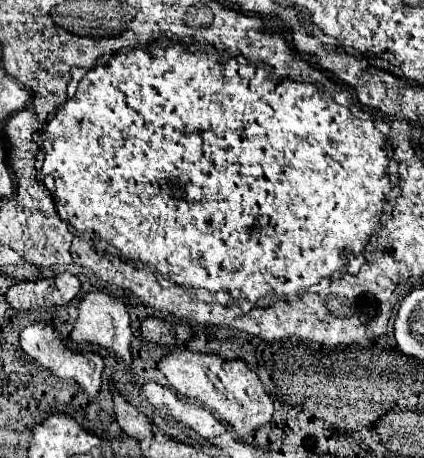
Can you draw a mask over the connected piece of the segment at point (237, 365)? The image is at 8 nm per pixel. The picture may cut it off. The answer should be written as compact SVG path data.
M173 350L165 354L157 366L169 384L187 400L197 400L209 408L219 420L229 424L237 436L245 438L259 426L271 422L275 412L273 398L265 392L257 374L243 360L225 360L217 354L203 354L191 350Z

